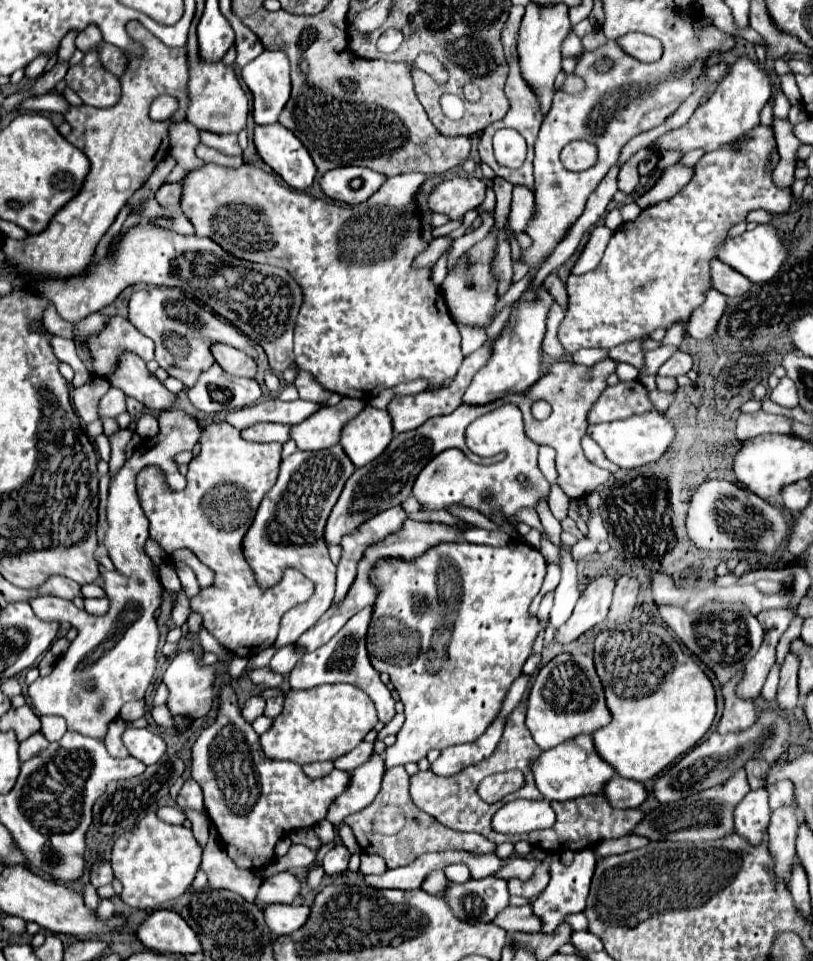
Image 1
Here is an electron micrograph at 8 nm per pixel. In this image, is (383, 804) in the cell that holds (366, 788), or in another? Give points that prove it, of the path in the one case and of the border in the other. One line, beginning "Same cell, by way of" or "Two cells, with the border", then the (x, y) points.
Two cells, with the border (343, 824), (348, 815), (365, 809), (378, 796), (387, 768)

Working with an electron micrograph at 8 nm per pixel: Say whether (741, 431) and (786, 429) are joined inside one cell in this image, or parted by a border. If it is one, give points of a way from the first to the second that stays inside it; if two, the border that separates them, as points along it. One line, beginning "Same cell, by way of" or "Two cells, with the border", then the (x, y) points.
Same cell, by way of (763, 426)

